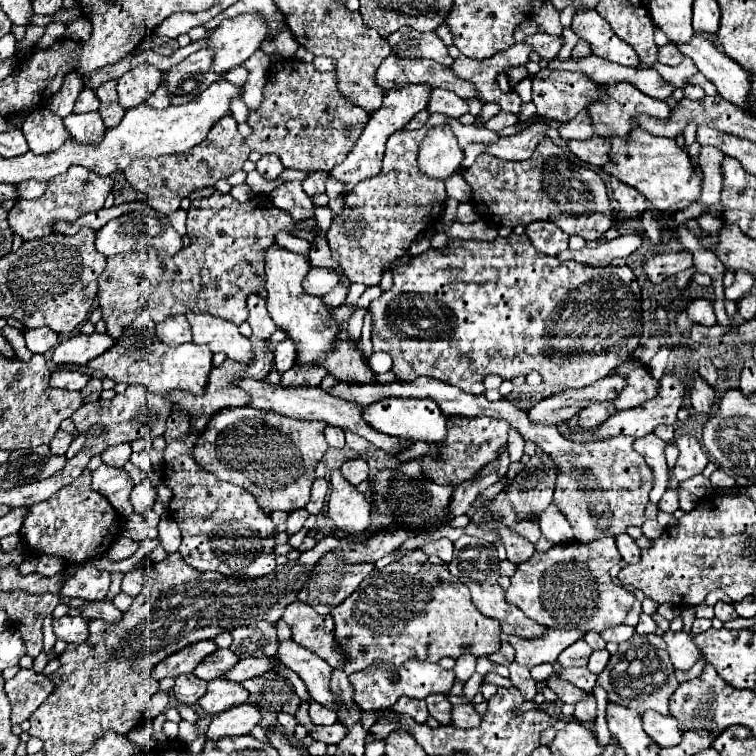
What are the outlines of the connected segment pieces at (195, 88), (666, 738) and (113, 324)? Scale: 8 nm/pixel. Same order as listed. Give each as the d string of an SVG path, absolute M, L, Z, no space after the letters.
M204 47L166 73L168 93L172 93L172 105L188 103L190 99L194 99L194 95L206 91L206 87L220 79L220 75L212 71L212 61L214 51L210 47Z
M646 711L646 713L642 713L642 723L644 723L644 731L660 747L670 747L670 745L678 743L678 739L680 739L680 731L678 731L672 715L658 715L656 711Z
M214 193L206 199L196 199L192 201L188 213L188 237L190 245L182 247L176 255L172 257L162 257L162 255L152 255L148 251L132 251L132 253L122 253L114 255L108 259L108 265L104 273L100 275L100 291L98 291L98 307L104 311L104 321L108 327L108 335L112 339L120 339L124 329L132 323L132 315L140 311L140 307L148 309L154 323L166 321L170 315L182 315L186 311L208 311L210 315L222 317L234 325L240 325L248 319L248 309L246 309L246 297L250 293L262 293L264 291L264 253L270 243L274 243L274 233L276 231L304 231L306 227L314 225L314 219L304 225L294 225L290 215L286 211L278 211L270 203L270 197L266 195L256 195L248 199L246 203L240 203L232 199L232 195L222 195Z

